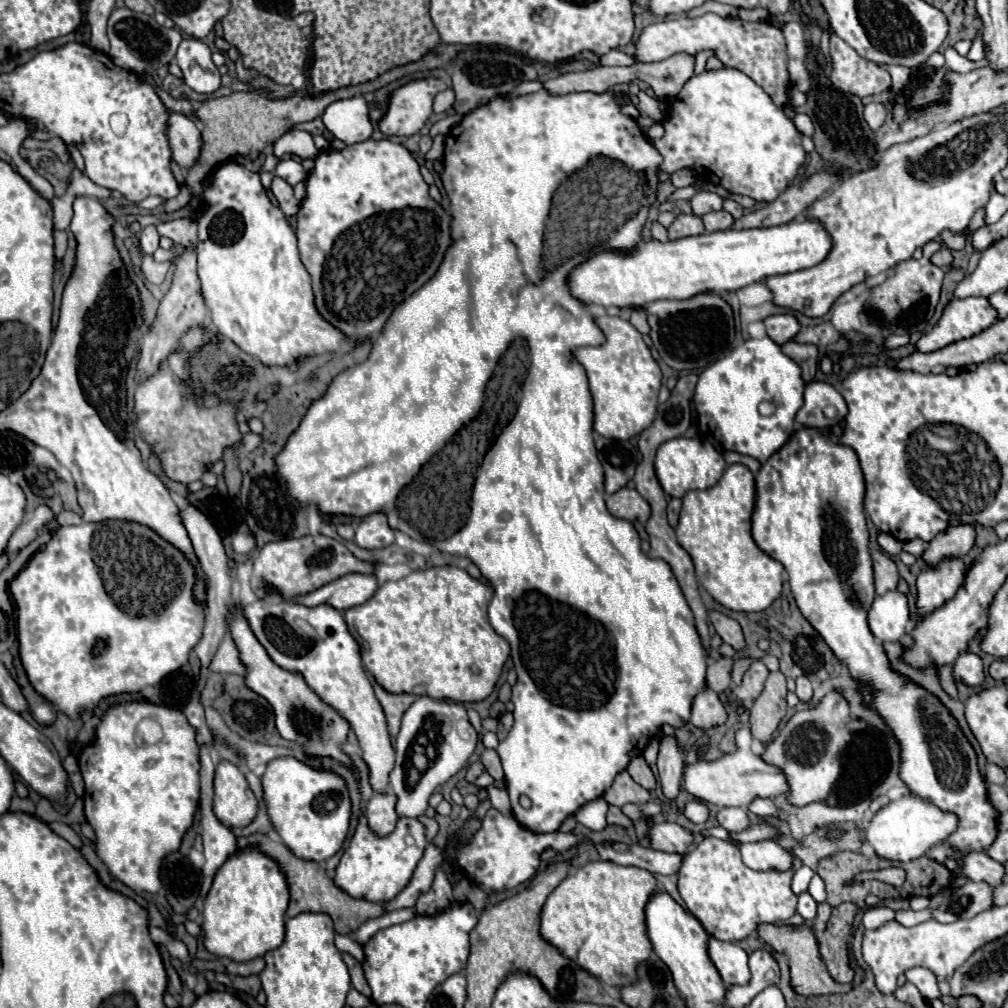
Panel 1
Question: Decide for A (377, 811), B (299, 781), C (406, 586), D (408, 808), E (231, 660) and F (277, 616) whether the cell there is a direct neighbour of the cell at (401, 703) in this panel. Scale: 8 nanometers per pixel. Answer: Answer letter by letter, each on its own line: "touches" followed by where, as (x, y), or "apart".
A: apart
B: apart
C: touches (387, 691)
D: touches (403, 715)
E: apart
F: touches (380, 705)

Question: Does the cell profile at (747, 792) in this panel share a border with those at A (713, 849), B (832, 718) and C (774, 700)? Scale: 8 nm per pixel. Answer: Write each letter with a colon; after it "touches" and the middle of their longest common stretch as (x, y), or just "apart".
A: apart
B: touches (777, 768)
C: touches (749, 732)

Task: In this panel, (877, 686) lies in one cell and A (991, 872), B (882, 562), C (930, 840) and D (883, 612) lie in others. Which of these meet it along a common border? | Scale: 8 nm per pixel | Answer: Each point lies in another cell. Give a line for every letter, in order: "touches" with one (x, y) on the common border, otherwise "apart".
A: touches (962, 862)
B: touches (872, 571)
C: touches (940, 809)
D: touches (869, 625)

